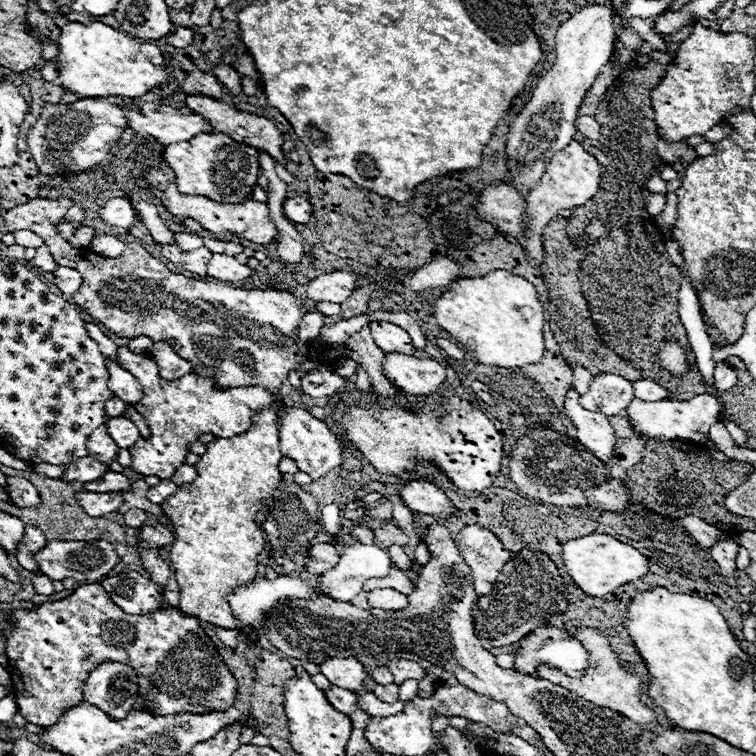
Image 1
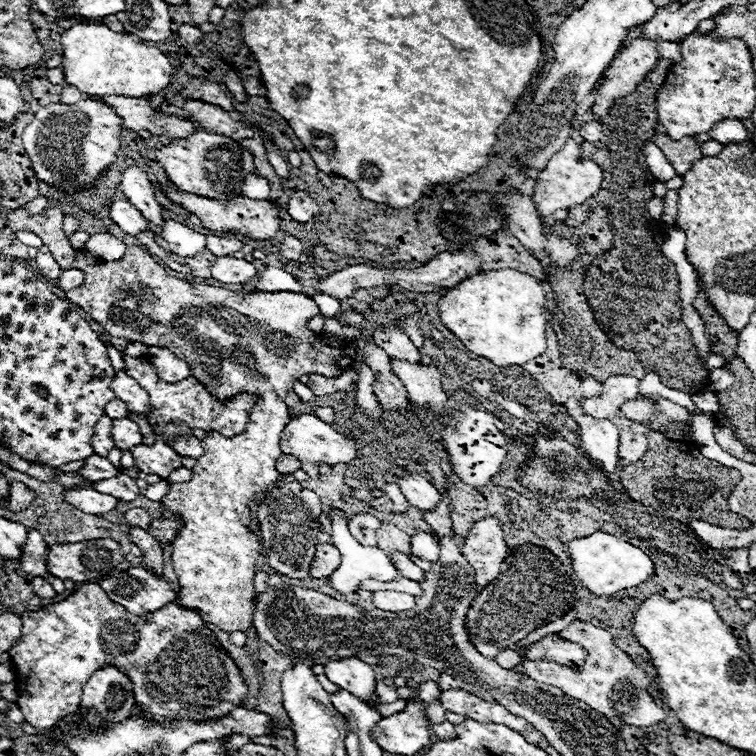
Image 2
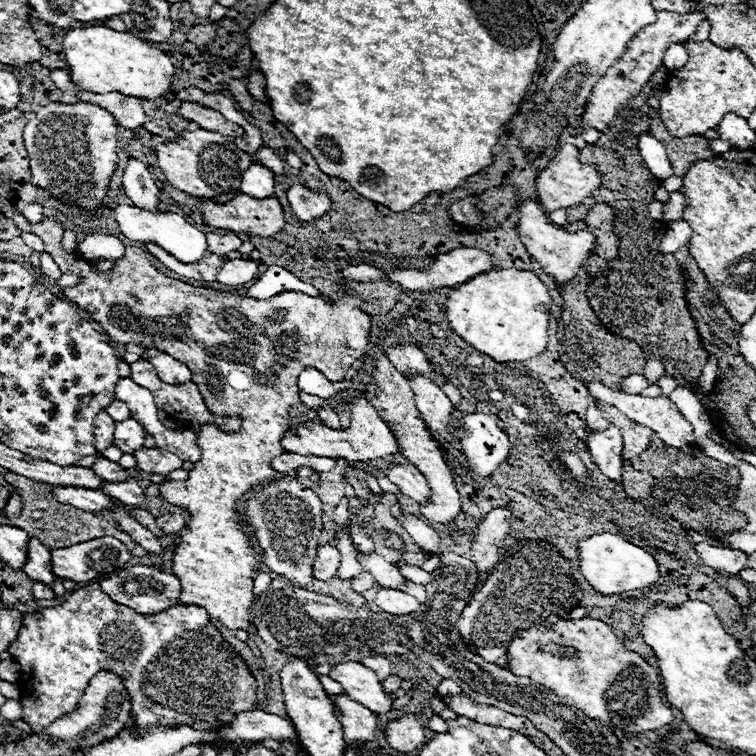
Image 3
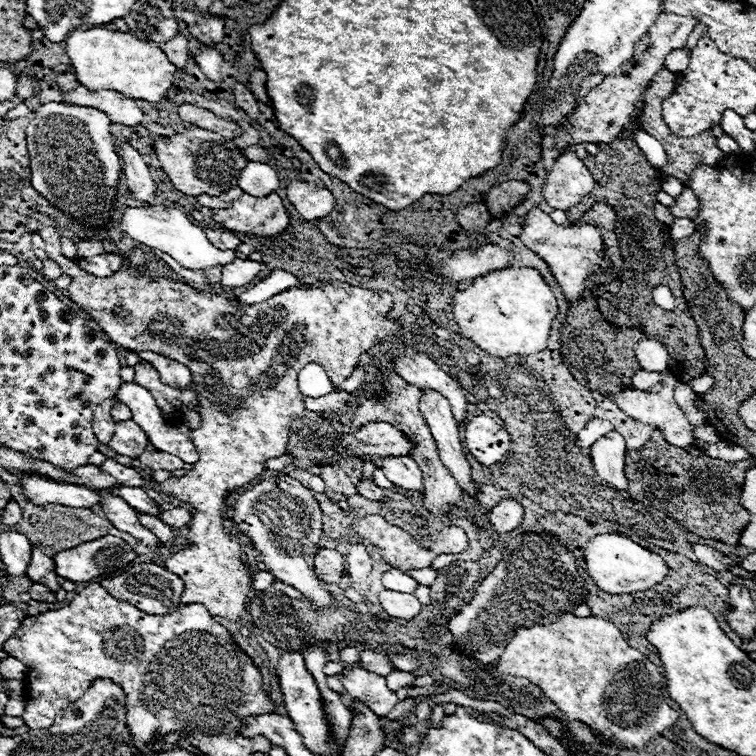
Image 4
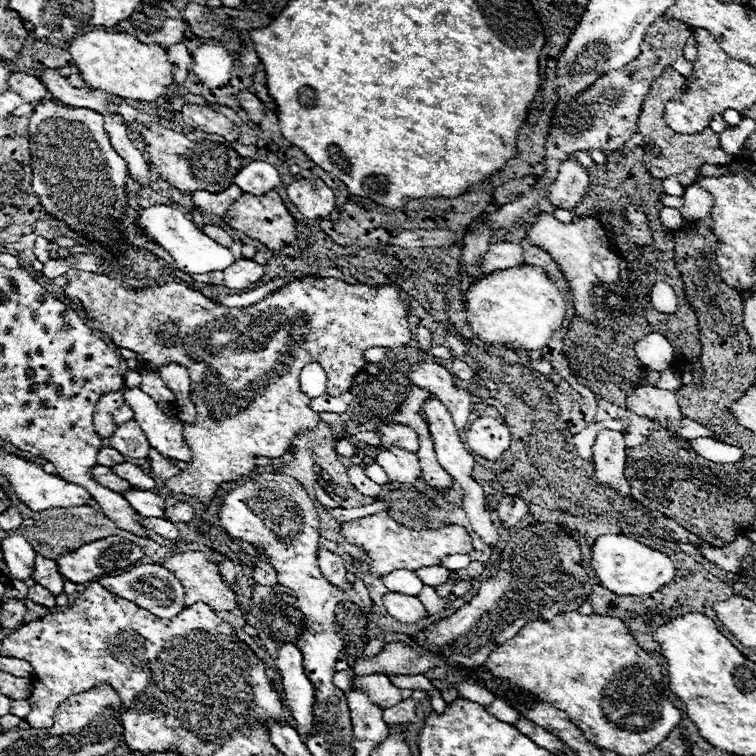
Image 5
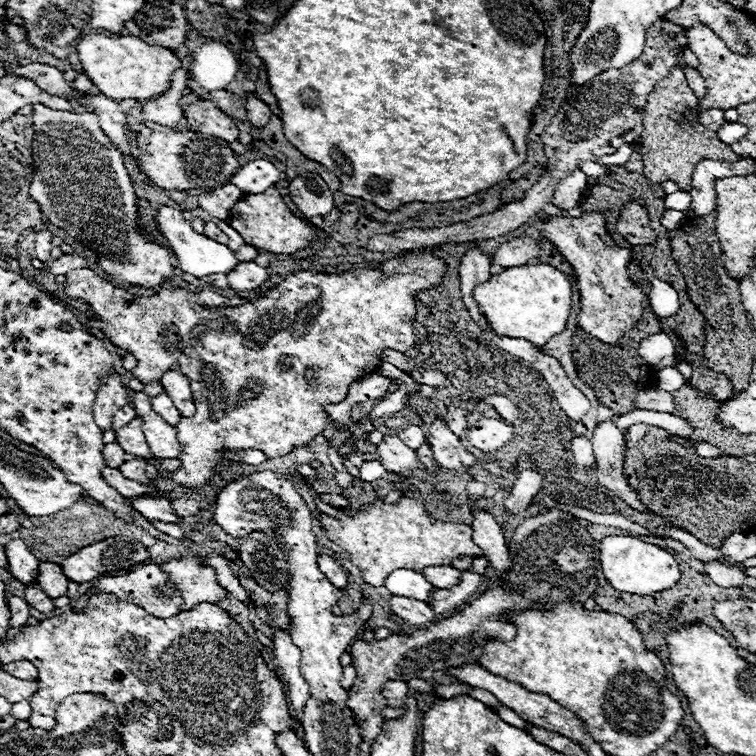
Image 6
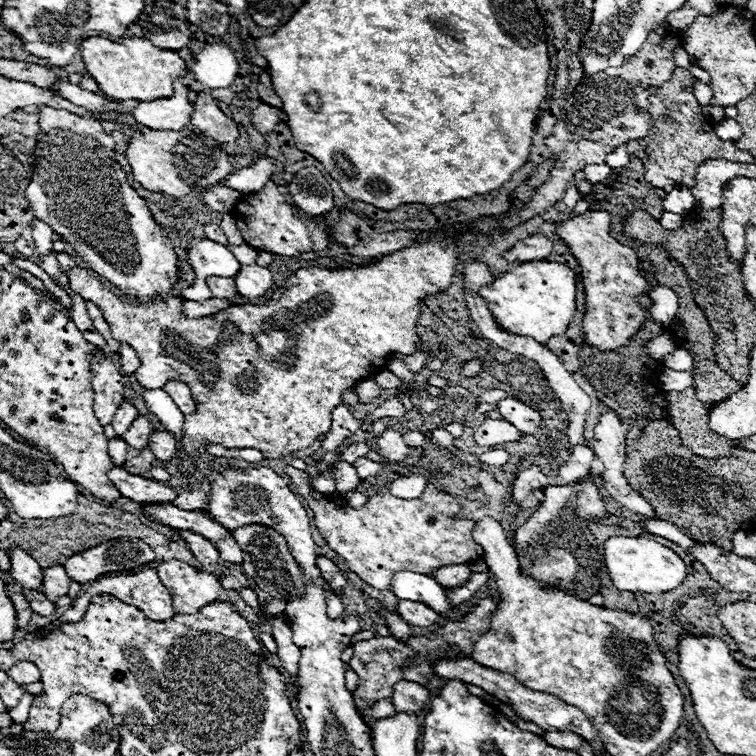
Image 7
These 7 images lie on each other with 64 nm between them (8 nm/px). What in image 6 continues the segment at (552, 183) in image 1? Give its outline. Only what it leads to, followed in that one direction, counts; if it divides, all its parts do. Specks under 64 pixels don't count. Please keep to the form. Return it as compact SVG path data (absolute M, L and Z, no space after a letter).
M580 168L574 170L570 176L562 178L562 182L558 182L552 204L562 210L570 210L570 208L578 206L582 194L586 190L586 184L588 184L588 176Z

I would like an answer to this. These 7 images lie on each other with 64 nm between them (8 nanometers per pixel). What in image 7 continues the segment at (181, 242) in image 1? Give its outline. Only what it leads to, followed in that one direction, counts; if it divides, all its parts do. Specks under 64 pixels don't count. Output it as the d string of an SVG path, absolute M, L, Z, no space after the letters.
M190 236L182 244L186 246L184 258L200 280L204 280L206 276L226 276L226 278L236 276L240 264L228 246L222 246L208 238L194 236Z

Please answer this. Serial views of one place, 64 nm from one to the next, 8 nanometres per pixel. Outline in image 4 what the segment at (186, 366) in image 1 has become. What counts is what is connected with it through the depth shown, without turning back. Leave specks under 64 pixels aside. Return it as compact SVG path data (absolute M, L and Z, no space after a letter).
M140 352L138 356L142 360L148 360L158 370L162 382L166 382L174 388L184 388L192 382L190 380L190 370L186 366L182 366L180 362L176 362L176 360L170 360L166 356L154 354L154 352Z

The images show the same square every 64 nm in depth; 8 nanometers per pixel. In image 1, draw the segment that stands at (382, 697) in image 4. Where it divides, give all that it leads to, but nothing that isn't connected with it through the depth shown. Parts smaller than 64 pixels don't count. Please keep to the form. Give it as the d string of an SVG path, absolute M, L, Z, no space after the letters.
M328 658L320 664L320 672L328 678L330 684L354 692L364 688L364 678L368 676L366 668L356 658Z

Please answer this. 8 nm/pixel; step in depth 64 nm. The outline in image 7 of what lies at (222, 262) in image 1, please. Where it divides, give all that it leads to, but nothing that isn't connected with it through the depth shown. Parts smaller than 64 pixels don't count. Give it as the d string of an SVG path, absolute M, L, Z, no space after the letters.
M242 264L242 270L234 276L234 284L238 294L248 298L264 296L272 286L272 274L268 268L262 268L258 264Z

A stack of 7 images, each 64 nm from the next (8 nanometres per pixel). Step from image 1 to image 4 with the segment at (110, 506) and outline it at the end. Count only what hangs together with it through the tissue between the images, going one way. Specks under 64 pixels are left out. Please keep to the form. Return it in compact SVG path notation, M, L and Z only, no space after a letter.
M22 474L22 484L26 496L36 504L60 504L74 508L92 508L100 504L100 496L88 488L76 484L54 482L38 474Z

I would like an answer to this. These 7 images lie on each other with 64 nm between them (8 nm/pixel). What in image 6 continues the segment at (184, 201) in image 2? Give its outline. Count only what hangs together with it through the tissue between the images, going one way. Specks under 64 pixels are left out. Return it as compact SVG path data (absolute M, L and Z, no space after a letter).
M274 186L262 194L244 194L244 198L240 198L232 206L228 222L236 232L240 232L240 236L248 244L256 248L264 248L274 254L292 254L304 248L306 244L310 244L314 238L314 230L290 212L290 208L284 204L280 192Z

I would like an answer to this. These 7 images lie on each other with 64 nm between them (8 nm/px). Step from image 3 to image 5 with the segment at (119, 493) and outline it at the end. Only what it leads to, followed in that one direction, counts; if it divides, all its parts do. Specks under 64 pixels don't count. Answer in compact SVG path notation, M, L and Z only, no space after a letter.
M134 488L122 496L130 502L130 506L134 506L134 510L138 510L140 516L164 518L164 500L158 494Z

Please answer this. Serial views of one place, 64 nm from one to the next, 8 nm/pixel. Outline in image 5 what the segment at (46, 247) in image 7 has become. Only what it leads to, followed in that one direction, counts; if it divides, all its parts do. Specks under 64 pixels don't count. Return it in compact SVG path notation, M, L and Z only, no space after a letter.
M38 236L36 242L34 242L34 254L36 254L36 258L38 258L40 262L48 262L48 260L50 260L46 246L48 246L48 240L42 238L42 236Z

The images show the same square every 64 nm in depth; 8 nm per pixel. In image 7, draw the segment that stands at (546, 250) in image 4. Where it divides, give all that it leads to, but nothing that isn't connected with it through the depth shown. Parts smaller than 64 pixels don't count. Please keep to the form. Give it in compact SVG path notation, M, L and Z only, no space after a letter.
M590 210L580 216L556 222L556 236L566 244L580 266L586 294L584 310L584 338L598 350L616 350L626 346L628 340L644 324L642 300L650 292L650 284L638 270L638 256L630 246L622 246L610 236L610 214Z

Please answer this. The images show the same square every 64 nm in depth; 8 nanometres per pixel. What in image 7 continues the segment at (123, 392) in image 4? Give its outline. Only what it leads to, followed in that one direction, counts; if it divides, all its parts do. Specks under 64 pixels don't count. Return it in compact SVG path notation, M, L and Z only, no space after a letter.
M154 426L154 434L150 434L148 446L150 446L154 458L160 462L172 462L176 458L176 452L178 452L174 436L166 430L156 428L156 426Z

